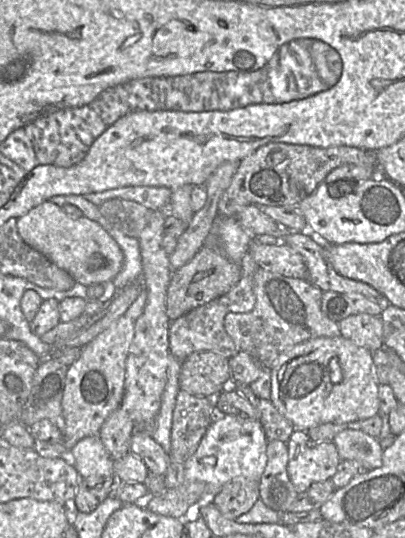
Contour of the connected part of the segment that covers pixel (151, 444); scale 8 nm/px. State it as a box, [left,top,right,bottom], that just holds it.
[129,430,169,475]

